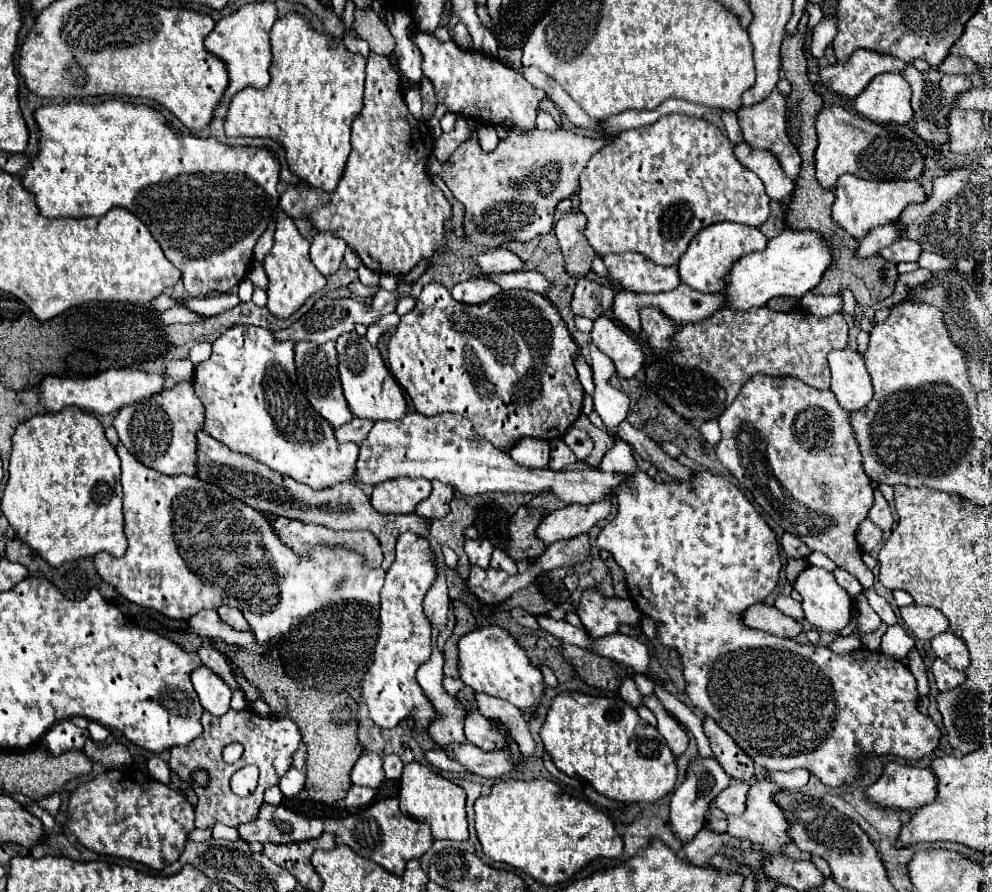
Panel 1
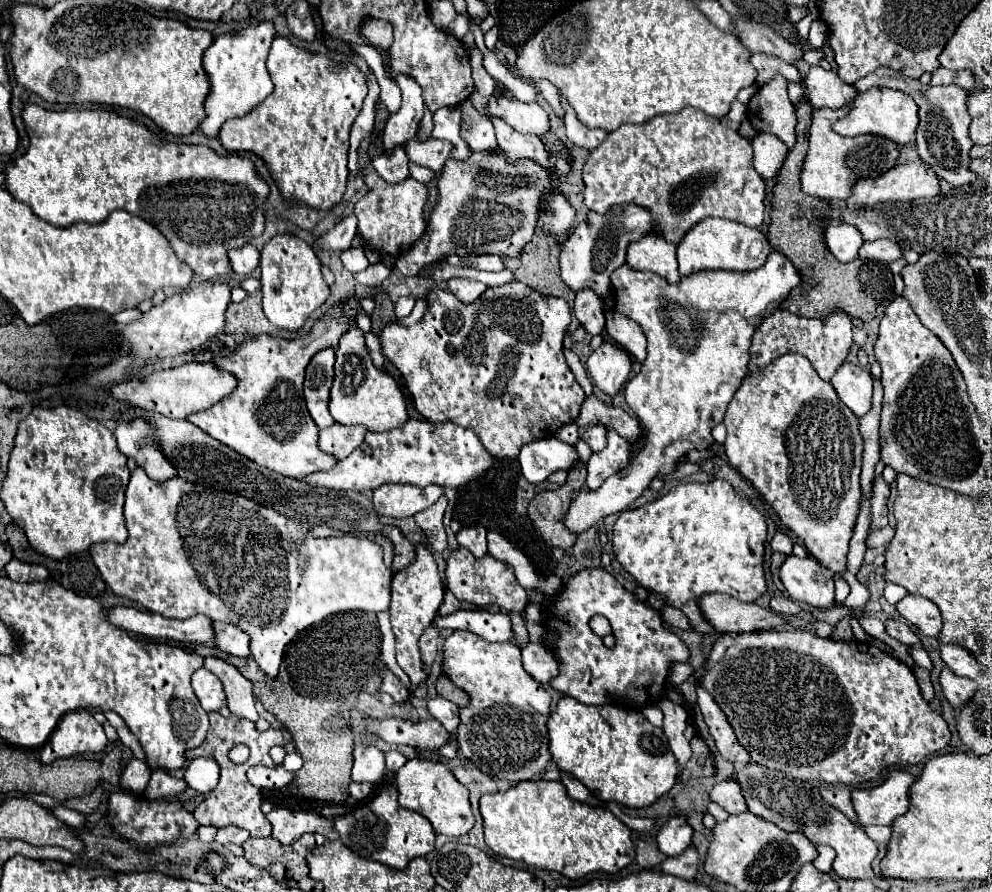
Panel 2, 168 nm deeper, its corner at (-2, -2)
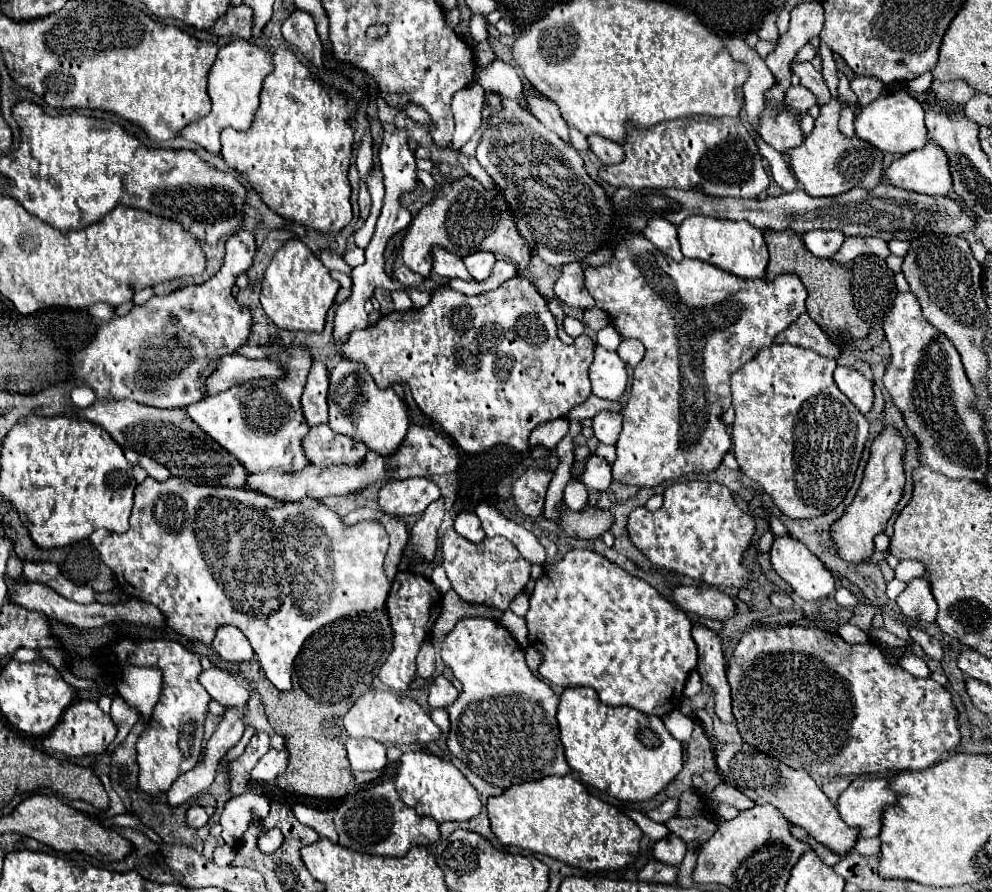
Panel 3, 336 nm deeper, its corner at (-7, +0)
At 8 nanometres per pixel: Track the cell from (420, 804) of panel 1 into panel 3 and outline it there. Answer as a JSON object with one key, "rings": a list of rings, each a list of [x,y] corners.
{"rings":[[[424,750],[402,754],[396,776],[396,790],[402,802],[414,808],[418,816],[430,816],[438,824],[448,820],[470,820],[482,808],[474,786],[464,778],[464,774],[452,762],[442,760]]]}

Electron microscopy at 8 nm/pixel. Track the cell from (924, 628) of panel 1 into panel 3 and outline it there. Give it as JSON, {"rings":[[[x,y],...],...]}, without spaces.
{"rings":[[[926,576],[920,578],[912,578],[906,584],[906,590],[896,598],[898,606],[902,608],[902,612],[908,618],[914,620],[926,620],[926,622],[934,622],[938,608],[936,608],[936,600],[932,596],[930,590],[930,582]]]}

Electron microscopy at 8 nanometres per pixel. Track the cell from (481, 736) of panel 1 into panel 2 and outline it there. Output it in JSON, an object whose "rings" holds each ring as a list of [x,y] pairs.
{"rings":[[[455,630],[445,640],[443,662],[449,680],[471,694],[471,704],[461,710],[461,726],[457,728],[461,754],[491,778],[503,778],[511,784],[539,778],[551,760],[547,738],[551,694],[525,672],[521,650],[509,642],[493,644],[467,630]]]}

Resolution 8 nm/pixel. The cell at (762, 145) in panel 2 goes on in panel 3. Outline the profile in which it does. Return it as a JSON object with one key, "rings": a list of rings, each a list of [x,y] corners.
{"rings":[[[790,86],[782,106],[774,102],[766,102],[760,114],[758,134],[764,142],[768,142],[778,152],[786,152],[788,148],[800,146],[804,142],[804,134],[800,130],[800,120],[806,116],[808,108],[816,106],[814,96],[810,96],[804,86]]]}

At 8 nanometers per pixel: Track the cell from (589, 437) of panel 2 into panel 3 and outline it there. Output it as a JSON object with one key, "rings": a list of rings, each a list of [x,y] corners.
{"rings":[[[602,410],[594,416],[594,432],[602,444],[616,444],[620,428],[622,428],[622,412]]]}

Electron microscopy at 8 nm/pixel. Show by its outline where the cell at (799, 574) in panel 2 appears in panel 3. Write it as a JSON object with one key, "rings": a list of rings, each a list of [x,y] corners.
{"rings":[[[776,536],[770,546],[770,562],[776,574],[786,580],[794,592],[804,600],[820,600],[826,598],[830,592],[834,592],[834,578],[830,570],[808,550],[806,544],[792,536]]]}

